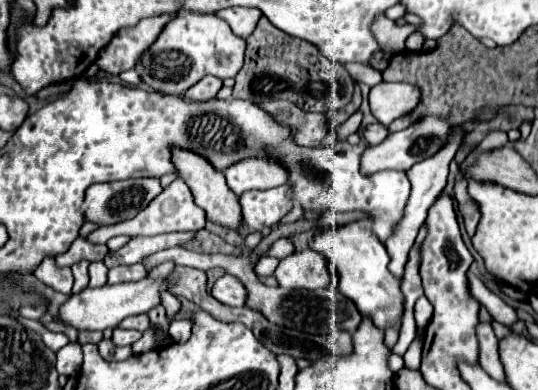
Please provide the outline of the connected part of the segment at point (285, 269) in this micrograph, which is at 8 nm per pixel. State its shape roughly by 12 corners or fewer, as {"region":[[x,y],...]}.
{"region":[[302,250],[280,260],[274,276],[290,290],[334,284],[324,256]]}

